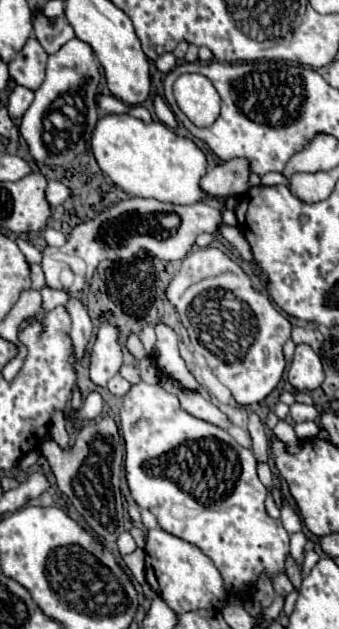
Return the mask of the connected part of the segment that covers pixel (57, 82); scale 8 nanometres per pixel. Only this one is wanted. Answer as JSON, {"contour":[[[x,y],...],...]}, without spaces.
{"contour":[[[72,39],[60,51],[48,57],[46,79],[34,93],[34,101],[24,113],[20,125],[20,133],[36,161],[46,165],[64,165],[86,151],[92,129],[98,121],[98,109],[94,103],[98,83],[98,61],[90,47],[80,39]]]}

